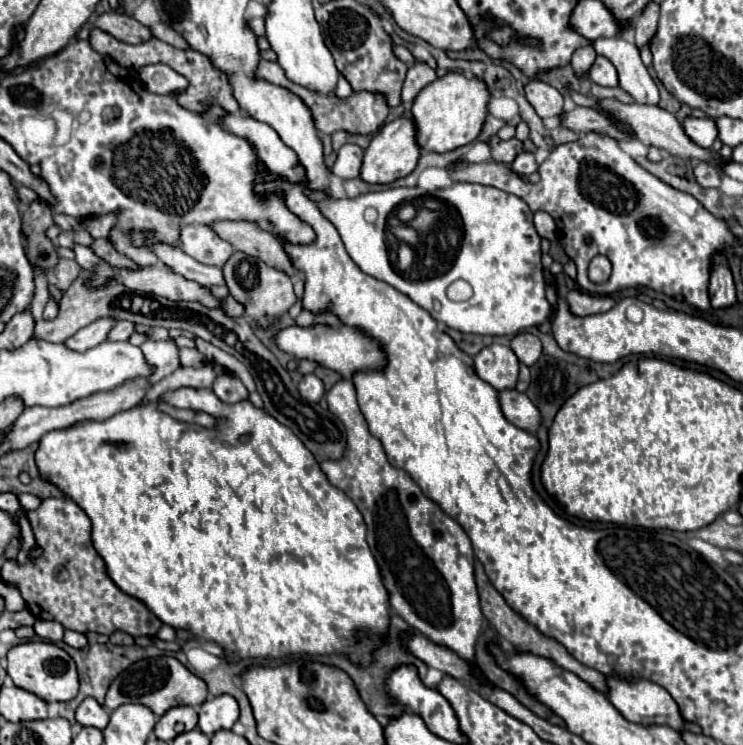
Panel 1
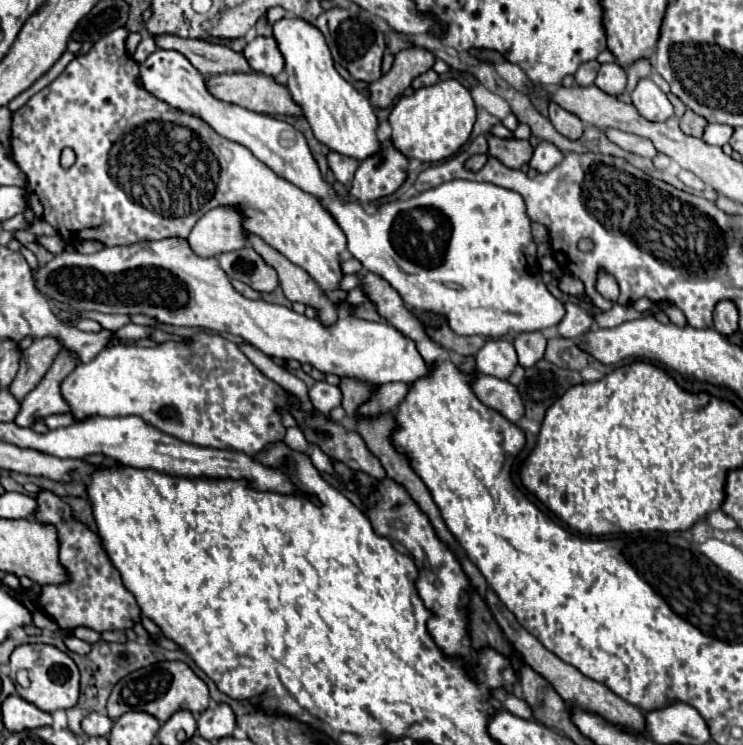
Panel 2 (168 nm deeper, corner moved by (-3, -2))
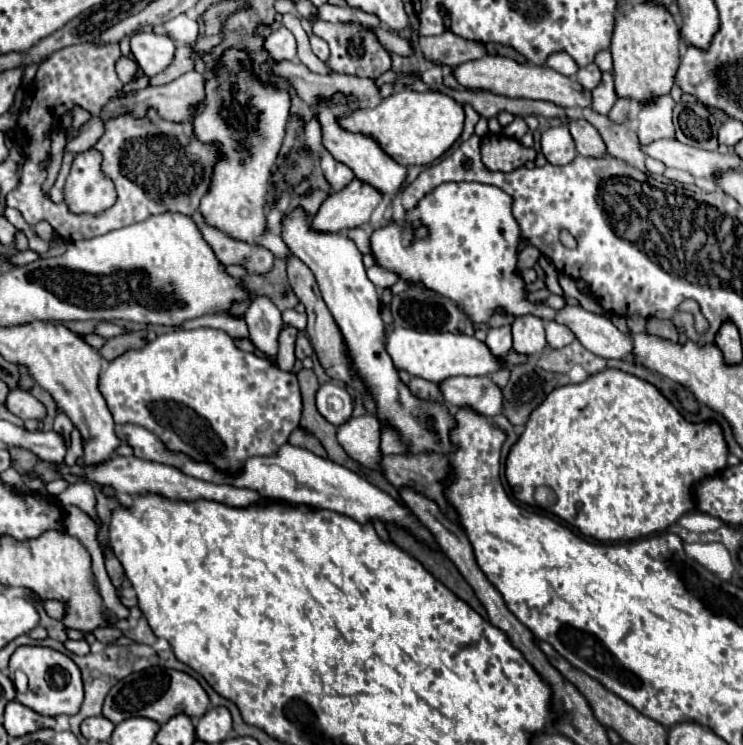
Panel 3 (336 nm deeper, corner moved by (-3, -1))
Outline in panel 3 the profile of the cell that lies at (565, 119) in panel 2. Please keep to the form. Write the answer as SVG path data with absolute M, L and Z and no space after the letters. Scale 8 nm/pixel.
M574 117L568 121L568 131L576 143L576 151L584 157L604 157L606 147L598 137L598 131L582 117Z

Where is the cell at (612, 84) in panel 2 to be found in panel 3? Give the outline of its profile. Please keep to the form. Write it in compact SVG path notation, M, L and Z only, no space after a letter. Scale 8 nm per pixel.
M602 73L602 81L598 87L592 89L592 97L594 97L594 103L592 103L592 109L598 111L598 113L608 113L616 101L616 91L614 91L614 77L612 73Z

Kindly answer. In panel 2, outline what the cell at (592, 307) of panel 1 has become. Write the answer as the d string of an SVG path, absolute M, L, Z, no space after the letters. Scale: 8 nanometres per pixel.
M566 302L564 306L566 306L566 316L558 324L558 334L562 338L580 338L590 328L594 328L594 320L586 310L582 310L572 302Z

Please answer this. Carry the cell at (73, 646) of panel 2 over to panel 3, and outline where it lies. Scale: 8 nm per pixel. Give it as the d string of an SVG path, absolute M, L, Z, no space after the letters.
M68 639L68 641L64 643L64 647L66 647L70 653L76 653L76 655L86 655L86 653L90 653L90 645L88 645L84 639L80 639L80 641Z

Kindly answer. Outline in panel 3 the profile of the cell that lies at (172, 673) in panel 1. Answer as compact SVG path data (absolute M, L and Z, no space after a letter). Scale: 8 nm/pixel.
M150 667L118 681L104 701L102 715L112 723L120 723L128 717L146 717L164 725L170 717L178 713L186 713L188 717L202 717L208 709L208 703L210 699L202 685L188 673L166 667Z

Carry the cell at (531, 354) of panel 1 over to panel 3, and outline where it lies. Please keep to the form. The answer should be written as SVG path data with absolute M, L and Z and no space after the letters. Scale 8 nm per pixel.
M526 315L518 317L512 323L512 335L514 335L514 351L520 355L538 355L546 347L546 335L544 335L544 321Z

